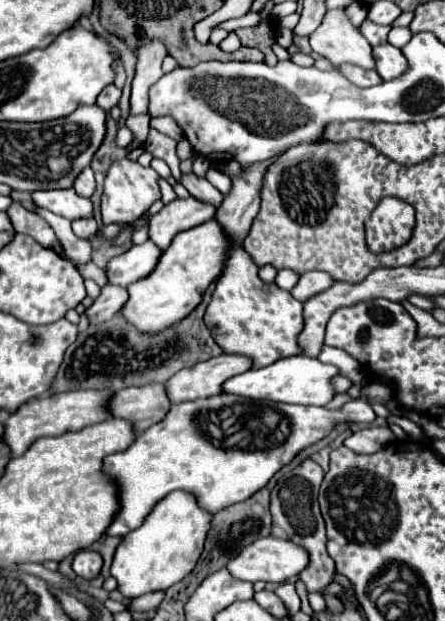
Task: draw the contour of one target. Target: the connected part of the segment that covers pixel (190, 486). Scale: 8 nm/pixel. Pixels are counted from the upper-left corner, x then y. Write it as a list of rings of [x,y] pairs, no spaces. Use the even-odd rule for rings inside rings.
[[[230,393],[176,403],[164,421],[140,433],[126,451],[106,457],[104,471],[118,481],[122,505],[106,533],[124,537],[138,529],[154,505],[174,489],[194,493],[198,503],[210,513],[246,501],[302,449],[326,437],[334,425],[370,423],[376,417],[368,401],[358,399],[336,411],[260,399],[254,401]]]

